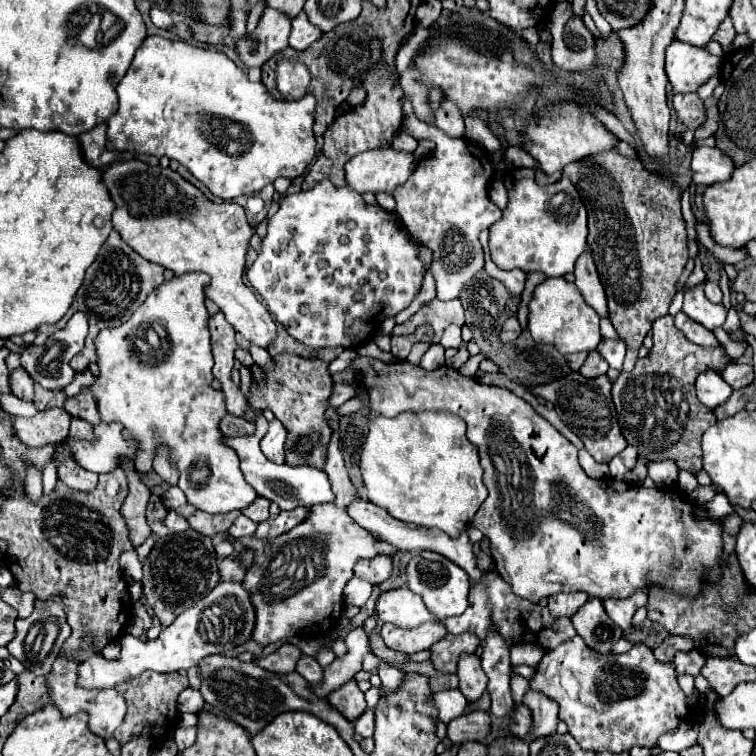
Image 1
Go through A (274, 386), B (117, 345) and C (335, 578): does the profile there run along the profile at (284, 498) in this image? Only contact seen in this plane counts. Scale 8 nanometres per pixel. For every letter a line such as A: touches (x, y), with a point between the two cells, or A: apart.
A: touches (303, 464)
B: touches (239, 466)
C: touches (331, 489)

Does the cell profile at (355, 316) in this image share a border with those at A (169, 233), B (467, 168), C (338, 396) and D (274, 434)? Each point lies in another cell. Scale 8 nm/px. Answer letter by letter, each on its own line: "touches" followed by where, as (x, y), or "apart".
A: touches (259, 298)
B: touches (400, 220)
C: apart
D: apart

